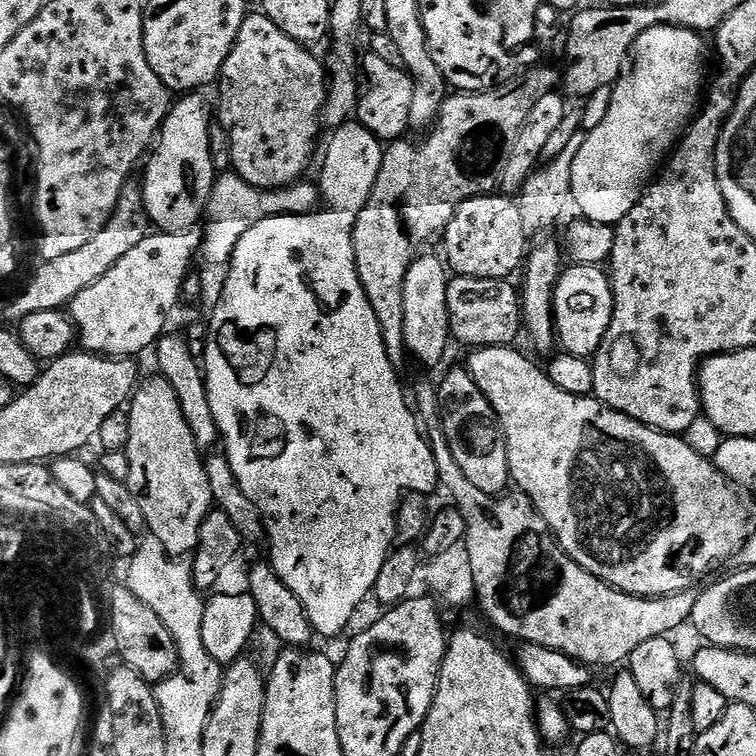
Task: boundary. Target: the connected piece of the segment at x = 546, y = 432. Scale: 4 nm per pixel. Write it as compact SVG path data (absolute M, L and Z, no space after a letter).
M505 346L469 351L466 367L474 382L478 382L478 390L482 390L490 406L494 406L494 414L504 431L511 483L530 498L536 513L544 519L545 529L551 533L560 551L565 552L569 560L578 562L578 566L582 566L590 574L631 596L669 596L675 592L689 591L696 586L692 584L698 583L715 564L722 563L727 556L728 559L735 557L748 540L748 508L744 505L745 497L716 469L715 463L709 457L698 454L698 450L690 447L687 439L679 435L659 432L618 410L607 408L595 395L575 396L566 394L566 390L558 390L558 386L550 382L547 371L541 365L539 368L530 357L523 356L522 353L515 352L516 350L515 347Z

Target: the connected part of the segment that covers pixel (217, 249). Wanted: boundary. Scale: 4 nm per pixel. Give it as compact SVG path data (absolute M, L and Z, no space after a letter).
M231 170L225 172L225 176L224 173L217 175L216 182L212 185L212 196L208 200L206 219L202 224L202 256L205 256L212 264L227 265L238 246L238 242L242 238L242 234L246 234L246 230L250 230L250 226L262 222L262 218L270 218L271 216L301 216L302 213L311 212L317 207L318 188L315 183L304 184L305 182L297 182L288 185L286 188L255 188L247 184L235 172Z

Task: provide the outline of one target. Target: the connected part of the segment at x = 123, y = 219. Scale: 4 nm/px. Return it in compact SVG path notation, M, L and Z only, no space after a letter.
M125 184L106 226L102 226L102 230L98 230L98 234L94 234L94 238L90 238L90 242L86 242L82 250L74 250L74 254L37 263L36 273L25 286L24 293L4 312L5 318L12 320L8 322L18 322L26 318L26 314L42 314L42 310L59 312L67 309L72 300L78 298L82 290L86 290L86 286L94 286L94 282L98 282L98 278L102 278L106 270L116 265L118 258L130 254L130 250L134 250L138 242L150 235L150 221L144 212L144 200L140 197L140 188L134 184Z

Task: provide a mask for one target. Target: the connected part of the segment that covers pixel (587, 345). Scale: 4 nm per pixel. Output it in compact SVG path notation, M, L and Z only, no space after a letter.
M572 264L561 271L552 295L552 315L559 347L575 357L595 357L613 318L613 290L607 271L594 264Z

